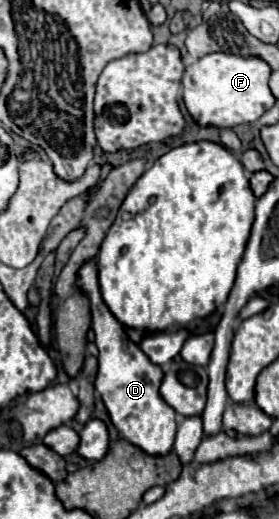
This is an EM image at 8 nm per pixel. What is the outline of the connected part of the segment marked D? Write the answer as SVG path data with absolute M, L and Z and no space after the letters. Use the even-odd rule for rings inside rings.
M90 259L80 267L76 287L90 301L92 329L96 335L96 347L100 351L98 375L94 385L98 387L98 393L102 397L102 403L106 405L112 425L126 437L126 441L140 447L148 455L168 455L176 437L176 419L174 419L176 413L170 405L164 403L164 399L158 393L158 387L164 375L162 369L150 363L144 351L134 341L130 341L122 323L114 319L114 315L102 301L100 287L98 287L98 269L94 265L94 259Z

